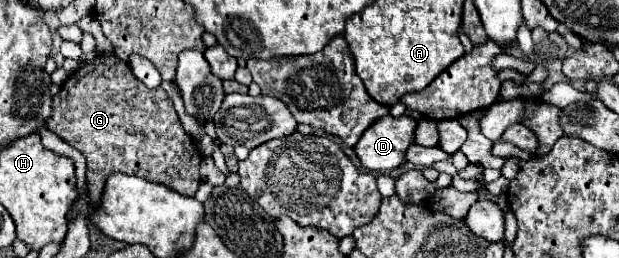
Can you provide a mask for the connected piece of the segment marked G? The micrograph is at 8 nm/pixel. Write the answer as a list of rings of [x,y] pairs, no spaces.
[[[98,54],[90,64],[82,64],[68,76],[68,80],[60,86],[60,92],[52,98],[52,116],[46,118],[46,128],[86,156],[86,184],[92,206],[98,198],[102,198],[102,182],[116,172],[164,184],[182,196],[194,196],[202,182],[198,172],[202,156],[192,136],[184,132],[168,94],[162,88],[146,88],[138,82],[128,64],[114,54]]]

